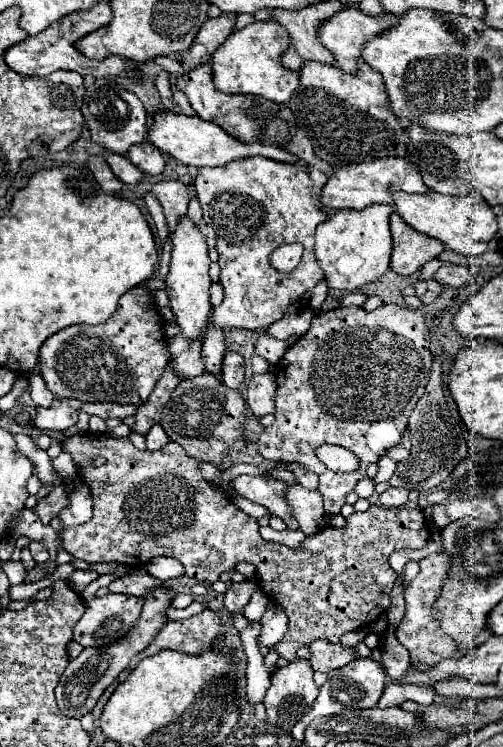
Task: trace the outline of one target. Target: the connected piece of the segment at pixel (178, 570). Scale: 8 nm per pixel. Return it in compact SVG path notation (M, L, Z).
M157 556L157 558L151 560L151 562L147 562L147 564L145 564L145 570L147 570L151 576L155 576L157 580L163 580L163 582L185 574L183 566L181 566L175 558L161 558L161 556Z

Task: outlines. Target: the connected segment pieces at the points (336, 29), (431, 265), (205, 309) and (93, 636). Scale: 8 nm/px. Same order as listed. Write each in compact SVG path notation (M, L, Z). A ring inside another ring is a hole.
M343 8L339 10L335 16L323 20L323 24L319 26L319 42L333 54L335 58L335 66L341 68L343 72L355 72L357 70L357 58L359 58L359 52L363 48L363 44L373 38L375 34L391 28L399 18L395 14L381 14L381 16L367 16L363 12L359 12L357 8Z
M435 258L435 260L431 260L431 262L427 262L423 268L421 268L421 274L419 274L419 278L421 280L429 280L429 278L433 278L433 274L441 268L441 266L445 266L447 262L441 262L439 258Z
M185 216L179 222L177 230L173 232L173 252L169 262L169 274L165 276L165 290L171 300L169 306L175 314L175 324L179 326L181 336L185 336L187 340L195 340L203 336L209 322L209 314L213 310L209 302L209 286L211 286L209 264L211 260L207 256L205 238L201 236L199 228Z
M107 594L105 598L93 598L85 602L85 614L73 628L73 640L85 648L87 646L101 648L115 644L127 634L127 630L131 630L131 626L135 626L135 622L141 616L141 608L143 608L141 598L133 598L125 594Z

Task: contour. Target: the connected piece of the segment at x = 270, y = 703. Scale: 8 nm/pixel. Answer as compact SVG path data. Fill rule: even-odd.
M295 658L293 662L289 662L287 666L277 668L271 674L271 686L265 694L265 708L267 708L267 724L269 726L279 726L285 730L291 730L295 722L299 722L313 706L315 698L317 698L317 684L313 680L313 668L309 664L309 660L303 658Z

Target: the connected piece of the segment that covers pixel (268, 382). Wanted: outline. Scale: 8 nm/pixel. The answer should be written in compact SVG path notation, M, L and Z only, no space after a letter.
M253 374L247 386L247 406L253 420L261 420L267 414L275 412L275 376L271 374Z

